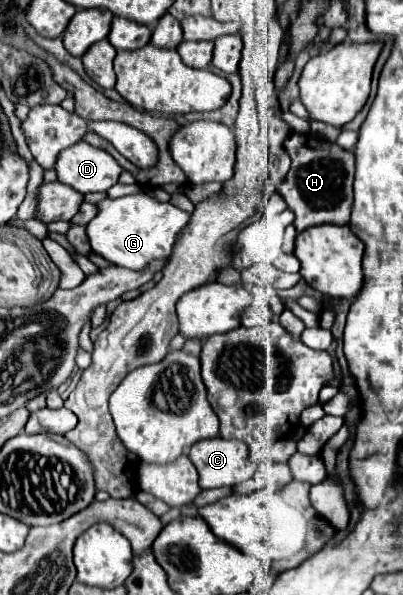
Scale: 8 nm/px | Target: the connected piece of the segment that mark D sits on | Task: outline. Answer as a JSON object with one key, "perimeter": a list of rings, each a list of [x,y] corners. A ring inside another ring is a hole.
{"perimeter":[[[84,141],[64,149],[58,155],[54,169],[58,173],[58,181],[70,185],[78,193],[108,191],[118,183],[122,173],[122,167],[110,153],[90,147]]]}

